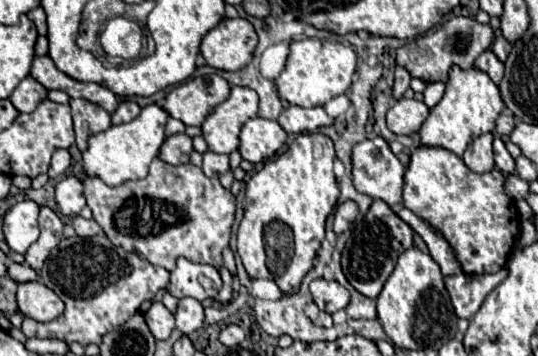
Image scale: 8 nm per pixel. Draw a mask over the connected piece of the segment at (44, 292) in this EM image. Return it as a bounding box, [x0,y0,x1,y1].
[17,281,63,321]

